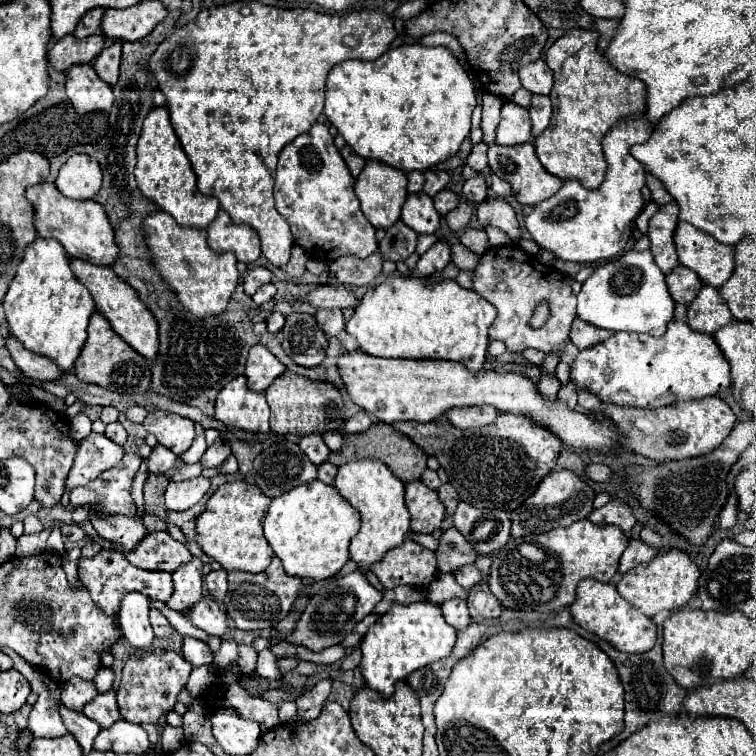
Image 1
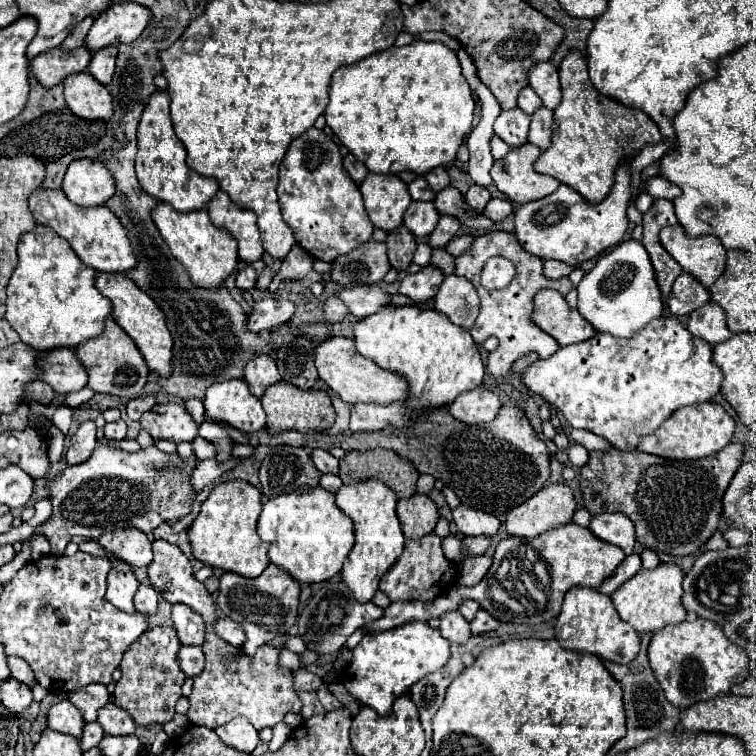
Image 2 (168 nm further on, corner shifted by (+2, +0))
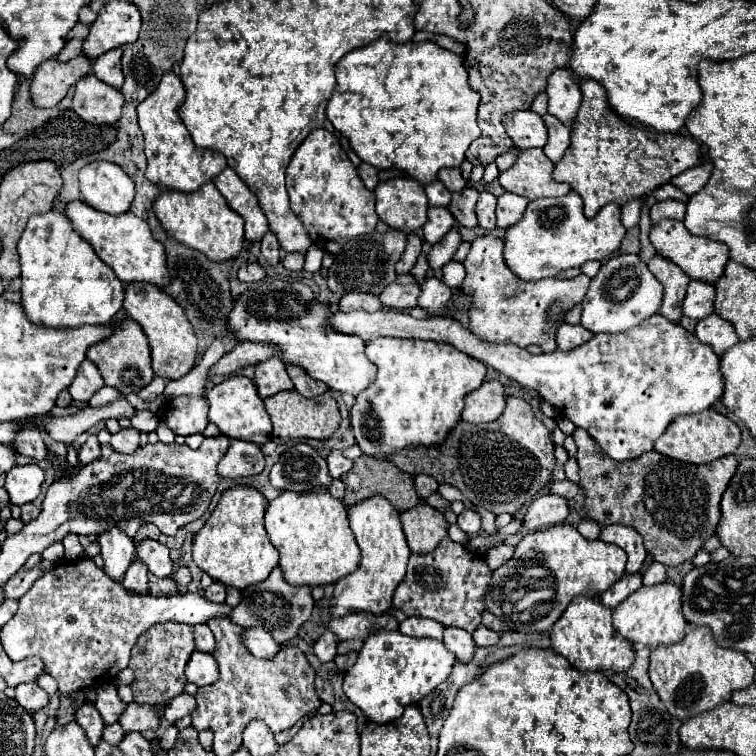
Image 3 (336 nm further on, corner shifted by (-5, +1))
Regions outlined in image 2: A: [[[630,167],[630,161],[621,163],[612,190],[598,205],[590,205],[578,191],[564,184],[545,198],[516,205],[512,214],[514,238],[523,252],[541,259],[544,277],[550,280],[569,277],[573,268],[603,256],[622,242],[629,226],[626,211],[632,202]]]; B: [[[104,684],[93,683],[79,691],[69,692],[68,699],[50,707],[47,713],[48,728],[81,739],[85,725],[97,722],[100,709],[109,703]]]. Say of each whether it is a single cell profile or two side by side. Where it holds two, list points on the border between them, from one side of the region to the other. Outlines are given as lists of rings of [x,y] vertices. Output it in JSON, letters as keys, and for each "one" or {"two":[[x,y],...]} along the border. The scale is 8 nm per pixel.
{"A":{"two":[[543,262],[546,259],[555,259],[562,263],[570,264],[573,267]]},"B":{"two":[[67,700],[77,708],[87,723]]}}

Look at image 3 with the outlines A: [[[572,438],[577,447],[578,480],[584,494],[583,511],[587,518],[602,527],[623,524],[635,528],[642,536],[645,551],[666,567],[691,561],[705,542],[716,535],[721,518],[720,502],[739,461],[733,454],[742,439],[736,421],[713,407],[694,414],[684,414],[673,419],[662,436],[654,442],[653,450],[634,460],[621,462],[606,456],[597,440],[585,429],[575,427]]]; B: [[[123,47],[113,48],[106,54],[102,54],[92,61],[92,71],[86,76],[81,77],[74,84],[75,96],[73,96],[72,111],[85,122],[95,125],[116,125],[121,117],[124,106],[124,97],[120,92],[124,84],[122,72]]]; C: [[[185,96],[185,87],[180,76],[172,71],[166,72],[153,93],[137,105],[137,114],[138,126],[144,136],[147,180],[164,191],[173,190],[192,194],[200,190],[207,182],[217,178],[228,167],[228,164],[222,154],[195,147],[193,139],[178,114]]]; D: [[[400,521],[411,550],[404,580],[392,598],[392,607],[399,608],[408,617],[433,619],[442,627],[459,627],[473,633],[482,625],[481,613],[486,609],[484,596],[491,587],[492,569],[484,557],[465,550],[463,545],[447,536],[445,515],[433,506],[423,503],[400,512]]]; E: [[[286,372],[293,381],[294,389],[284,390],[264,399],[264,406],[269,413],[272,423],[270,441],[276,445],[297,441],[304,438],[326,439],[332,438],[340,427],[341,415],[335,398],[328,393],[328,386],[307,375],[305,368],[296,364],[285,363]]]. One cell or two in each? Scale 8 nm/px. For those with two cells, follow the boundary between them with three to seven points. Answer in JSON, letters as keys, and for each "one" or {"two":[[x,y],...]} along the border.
{"A":{"two":[[653,449],[668,457],[695,464],[708,463],[728,453],[732,454]]},"B":{"two":[[91,71],[99,79],[119,90]]},"C":"one","D":{"two":[[447,537],[443,538],[427,553],[411,553]]},"E":{"two":[[294,389],[306,397],[327,393]]}}

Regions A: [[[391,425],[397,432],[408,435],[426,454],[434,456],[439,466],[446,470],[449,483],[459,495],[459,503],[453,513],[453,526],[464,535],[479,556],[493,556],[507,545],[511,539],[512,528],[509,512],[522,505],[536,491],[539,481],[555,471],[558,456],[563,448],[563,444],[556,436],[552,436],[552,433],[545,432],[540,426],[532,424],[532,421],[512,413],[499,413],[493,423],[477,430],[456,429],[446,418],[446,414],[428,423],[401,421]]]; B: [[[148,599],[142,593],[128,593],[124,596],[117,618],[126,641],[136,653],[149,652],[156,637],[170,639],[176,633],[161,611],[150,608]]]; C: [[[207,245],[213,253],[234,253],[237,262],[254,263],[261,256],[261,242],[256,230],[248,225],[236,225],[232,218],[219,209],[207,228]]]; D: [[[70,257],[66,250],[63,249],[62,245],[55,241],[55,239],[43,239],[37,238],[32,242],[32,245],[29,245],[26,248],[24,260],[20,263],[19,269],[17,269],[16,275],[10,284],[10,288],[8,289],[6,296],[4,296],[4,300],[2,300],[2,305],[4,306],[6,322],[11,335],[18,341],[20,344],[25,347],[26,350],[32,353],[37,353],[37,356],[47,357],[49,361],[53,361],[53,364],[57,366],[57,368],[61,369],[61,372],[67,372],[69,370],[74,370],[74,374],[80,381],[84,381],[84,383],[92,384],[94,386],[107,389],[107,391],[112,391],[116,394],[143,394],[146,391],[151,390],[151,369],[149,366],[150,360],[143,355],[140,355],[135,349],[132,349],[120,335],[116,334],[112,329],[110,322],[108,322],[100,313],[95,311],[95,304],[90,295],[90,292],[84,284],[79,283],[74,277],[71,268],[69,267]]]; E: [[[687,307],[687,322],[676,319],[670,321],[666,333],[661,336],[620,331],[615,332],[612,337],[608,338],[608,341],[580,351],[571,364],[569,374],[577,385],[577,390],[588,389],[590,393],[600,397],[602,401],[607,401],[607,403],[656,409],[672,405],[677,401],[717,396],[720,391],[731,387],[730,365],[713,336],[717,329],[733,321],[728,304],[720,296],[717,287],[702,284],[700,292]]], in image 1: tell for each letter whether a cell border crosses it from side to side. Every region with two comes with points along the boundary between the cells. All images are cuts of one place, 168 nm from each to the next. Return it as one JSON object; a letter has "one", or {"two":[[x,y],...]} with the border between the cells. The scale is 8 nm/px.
{"A":{"two":[[459,500],[464,500],[480,508],[499,508],[508,512]]},"B":{"two":[[151,608],[148,612],[148,618],[153,633],[156,636]]},"C":"one","D":{"two":[[94,311],[87,322],[86,340],[72,365],[73,369]]},"E":{"two":[[686,322],[695,330],[712,335]]}}

